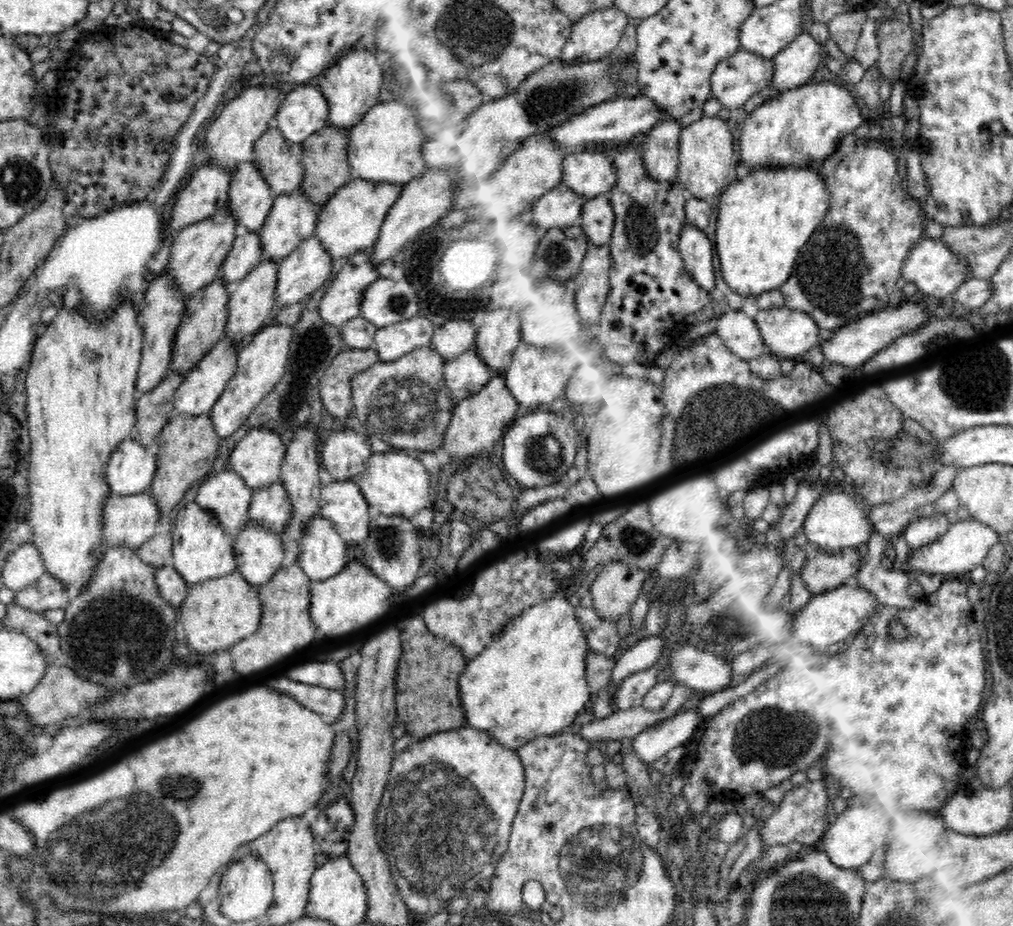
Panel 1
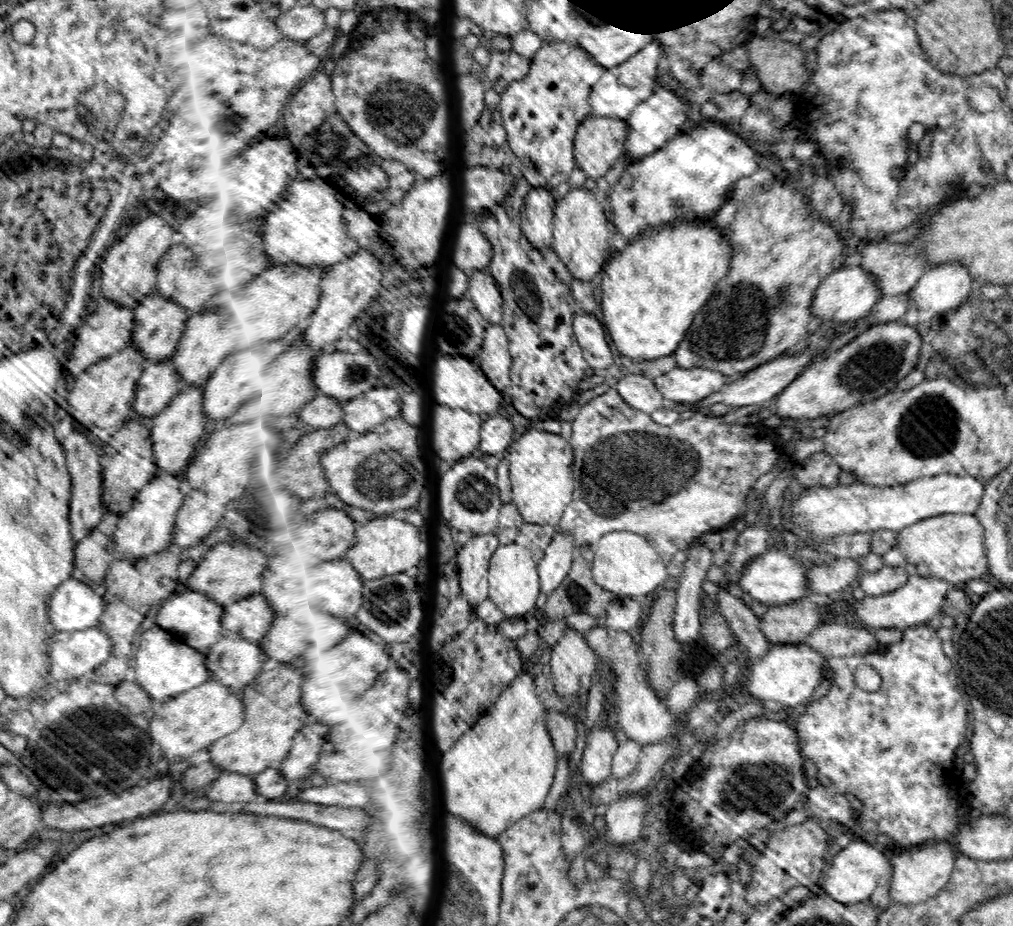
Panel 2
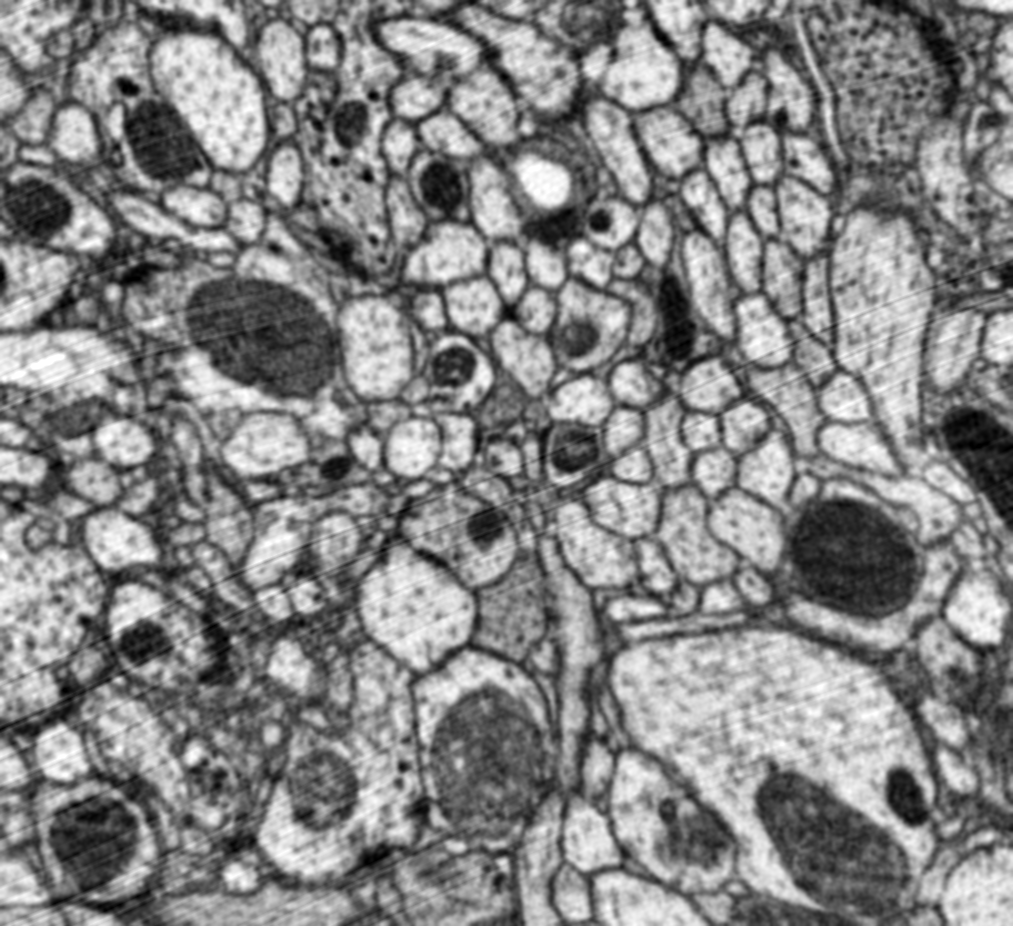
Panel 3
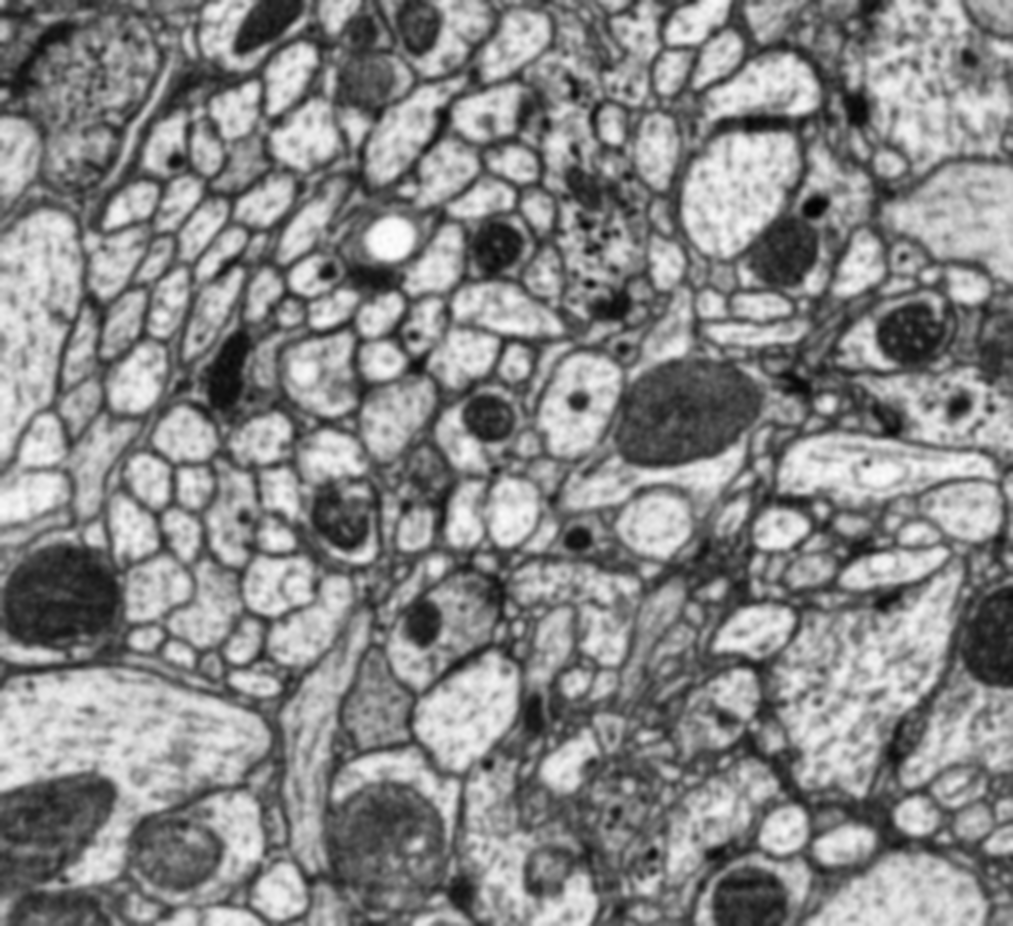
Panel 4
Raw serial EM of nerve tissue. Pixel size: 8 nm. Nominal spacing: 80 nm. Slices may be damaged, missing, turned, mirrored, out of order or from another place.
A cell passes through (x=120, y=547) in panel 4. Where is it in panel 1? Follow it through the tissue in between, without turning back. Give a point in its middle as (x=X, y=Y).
(x=201, y=550)

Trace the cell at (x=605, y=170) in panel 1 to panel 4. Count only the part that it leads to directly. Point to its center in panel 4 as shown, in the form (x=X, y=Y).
(x=513, y=162)

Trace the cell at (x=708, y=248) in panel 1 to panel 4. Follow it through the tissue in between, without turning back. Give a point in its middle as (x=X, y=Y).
(x=669, y=262)

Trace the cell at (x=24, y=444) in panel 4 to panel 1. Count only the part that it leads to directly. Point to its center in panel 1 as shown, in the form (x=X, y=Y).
(x=131, y=469)

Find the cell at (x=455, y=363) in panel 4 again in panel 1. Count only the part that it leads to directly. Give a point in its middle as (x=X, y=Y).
(x=535, y=376)

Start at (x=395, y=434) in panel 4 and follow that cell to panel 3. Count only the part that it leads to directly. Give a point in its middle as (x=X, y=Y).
(x=527, y=358)

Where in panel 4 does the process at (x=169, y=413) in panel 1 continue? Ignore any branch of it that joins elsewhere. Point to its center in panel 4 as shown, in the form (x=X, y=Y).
(x=76, y=409)

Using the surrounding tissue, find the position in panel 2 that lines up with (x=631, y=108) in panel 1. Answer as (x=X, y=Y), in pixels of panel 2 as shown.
(x=503, y=174)

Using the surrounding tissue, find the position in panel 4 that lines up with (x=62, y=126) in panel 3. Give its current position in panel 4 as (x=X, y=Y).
(x=886, y=249)

